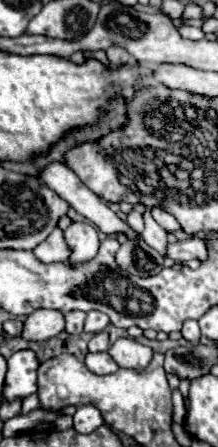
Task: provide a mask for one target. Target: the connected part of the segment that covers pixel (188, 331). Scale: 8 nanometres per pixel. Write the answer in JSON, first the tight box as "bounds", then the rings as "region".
{"bounds":[182,320,200,342],"region":[[[186,320],[184,328],[182,328],[182,336],[190,342],[198,342],[200,340],[200,326],[196,320]]]}

